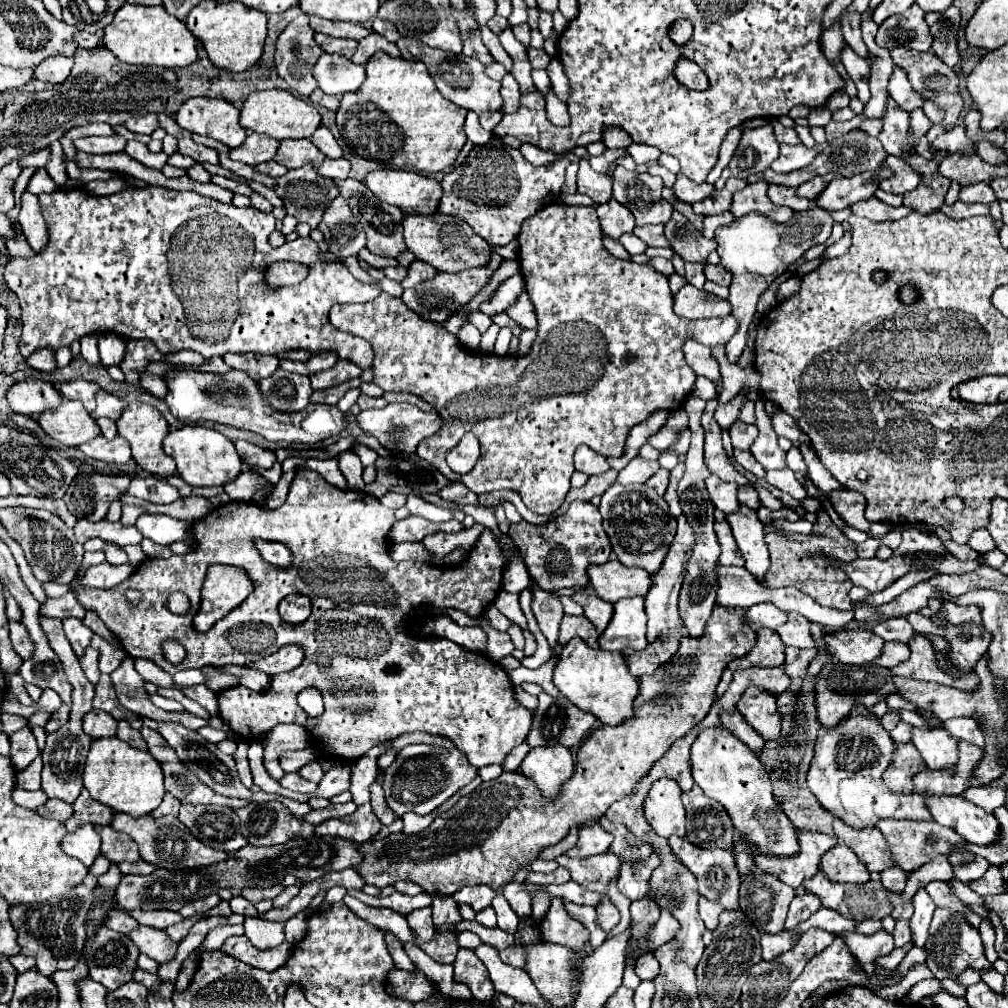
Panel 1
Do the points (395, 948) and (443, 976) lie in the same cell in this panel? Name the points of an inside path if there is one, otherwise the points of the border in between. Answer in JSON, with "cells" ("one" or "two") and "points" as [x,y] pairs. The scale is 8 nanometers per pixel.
{"cells":"two","points":[[404,944],[404,949],[407,955],[411,958],[411,961],[413,961],[413,963],[416,965],[416,968]]}

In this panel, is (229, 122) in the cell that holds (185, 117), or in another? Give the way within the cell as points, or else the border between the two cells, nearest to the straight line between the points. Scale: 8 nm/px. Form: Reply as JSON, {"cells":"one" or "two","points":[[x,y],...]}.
{"cells":"one","points":[[185,118]]}

